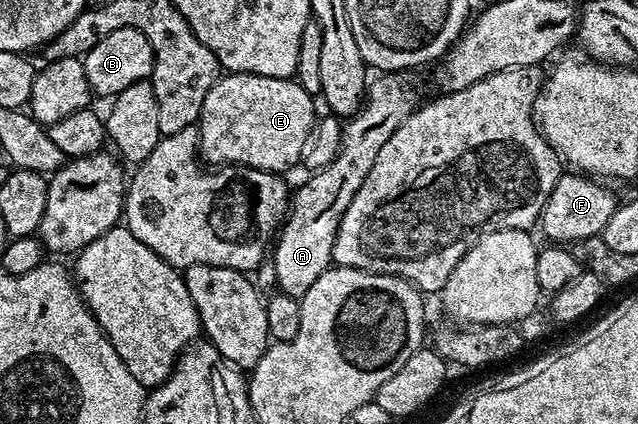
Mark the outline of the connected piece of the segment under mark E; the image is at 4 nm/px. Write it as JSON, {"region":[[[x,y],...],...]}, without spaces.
{"region":[[[226,72],[218,77],[217,82],[207,91],[207,99],[203,99],[203,107],[199,118],[199,153],[202,158],[205,157],[212,166],[220,166],[222,163],[227,165],[249,165],[252,169],[262,169],[268,173],[284,174],[284,169],[289,169],[294,164],[300,162],[303,155],[303,145],[307,143],[307,135],[311,135],[311,127],[319,120],[319,113],[313,110],[315,97],[309,94],[301,86],[297,79],[287,77],[268,77],[267,75],[255,75],[254,73],[231,73]]]}

